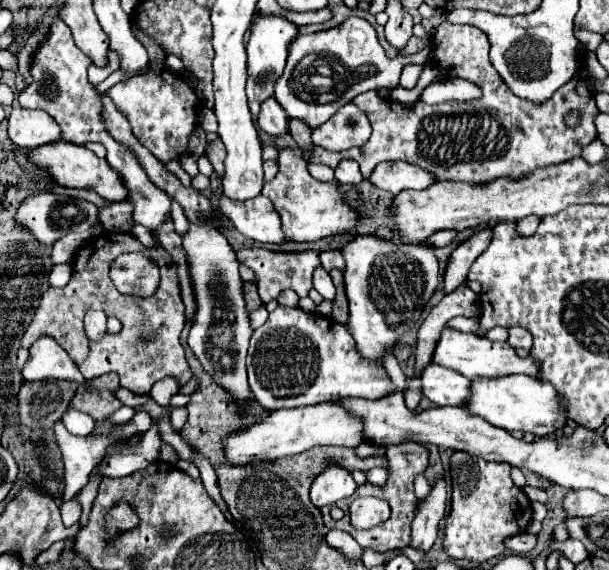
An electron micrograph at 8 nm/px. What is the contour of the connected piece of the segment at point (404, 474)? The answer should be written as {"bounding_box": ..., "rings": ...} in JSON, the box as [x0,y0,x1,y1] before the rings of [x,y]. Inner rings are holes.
{"bounding_box":[322,442,428,552],"rings":[[[406,442],[406,444],[396,444],[396,446],[386,446],[386,458],[388,458],[388,480],[384,486],[372,486],[372,484],[364,484],[358,486],[356,492],[350,497],[340,500],[336,506],[342,508],[346,512],[346,516],[342,520],[332,520],[330,512],[322,512],[324,524],[328,530],[338,528],[348,532],[360,546],[376,550],[376,552],[388,552],[394,548],[406,548],[410,542],[410,524],[414,520],[416,514],[416,496],[414,496],[414,478],[418,474],[422,474],[428,468],[428,450],[422,444],[416,442]],[[359,496],[376,496],[376,498],[384,498],[388,500],[390,508],[392,508],[392,516],[380,524],[380,528],[370,528],[370,530],[358,530],[350,524],[350,516],[348,516],[348,506]]]}

